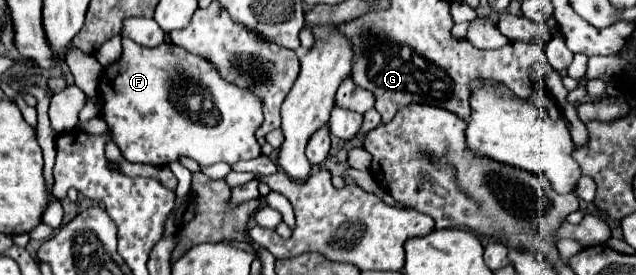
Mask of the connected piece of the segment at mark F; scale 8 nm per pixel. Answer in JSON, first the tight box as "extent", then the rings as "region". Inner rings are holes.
{"extent":[97,38,263,166],"region":[[[123,38],[123,54],[115,64],[103,70],[97,92],[103,108],[101,118],[107,122],[111,140],[119,146],[127,162],[167,166],[179,162],[181,156],[187,156],[199,166],[211,166],[217,162],[235,164],[253,160],[261,154],[255,130],[263,124],[263,100],[249,88],[227,84],[215,64],[169,42],[163,42],[157,48],[145,48]],[[177,62],[181,64],[179,70]],[[177,80],[199,82],[207,88],[211,102],[219,110],[215,126],[191,122],[187,114],[175,108],[169,94],[173,94],[173,82]]]}

